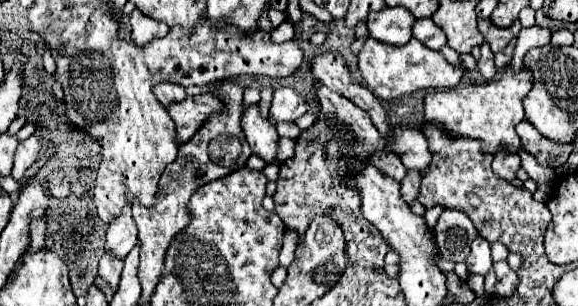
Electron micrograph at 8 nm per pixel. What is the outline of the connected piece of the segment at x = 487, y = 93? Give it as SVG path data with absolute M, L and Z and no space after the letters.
M507 67L499 77L495 77L489 83L433 91L425 95L423 117L427 123L439 125L447 135L483 141L485 153L495 155L495 151L501 149L503 145L517 151L521 143L519 135L515 133L515 125L523 119L523 97L531 91L531 85L533 85L531 71L523 69L521 73L513 73Z

